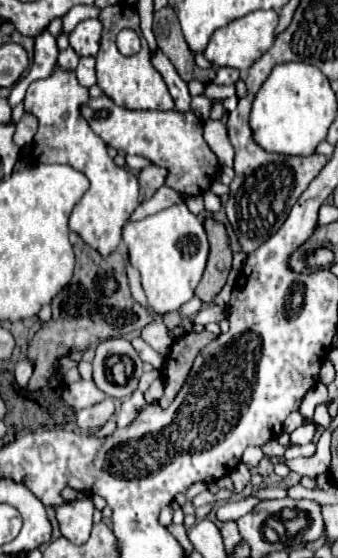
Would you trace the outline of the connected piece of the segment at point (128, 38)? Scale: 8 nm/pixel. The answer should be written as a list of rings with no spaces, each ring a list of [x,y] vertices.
[[[129,30],[129,34],[123,34],[123,36],[119,36],[119,38],[117,38],[117,48],[119,48],[119,52],[121,52],[121,54],[125,54],[125,56],[137,54],[137,52],[139,52],[139,48],[141,48],[137,32]]]

